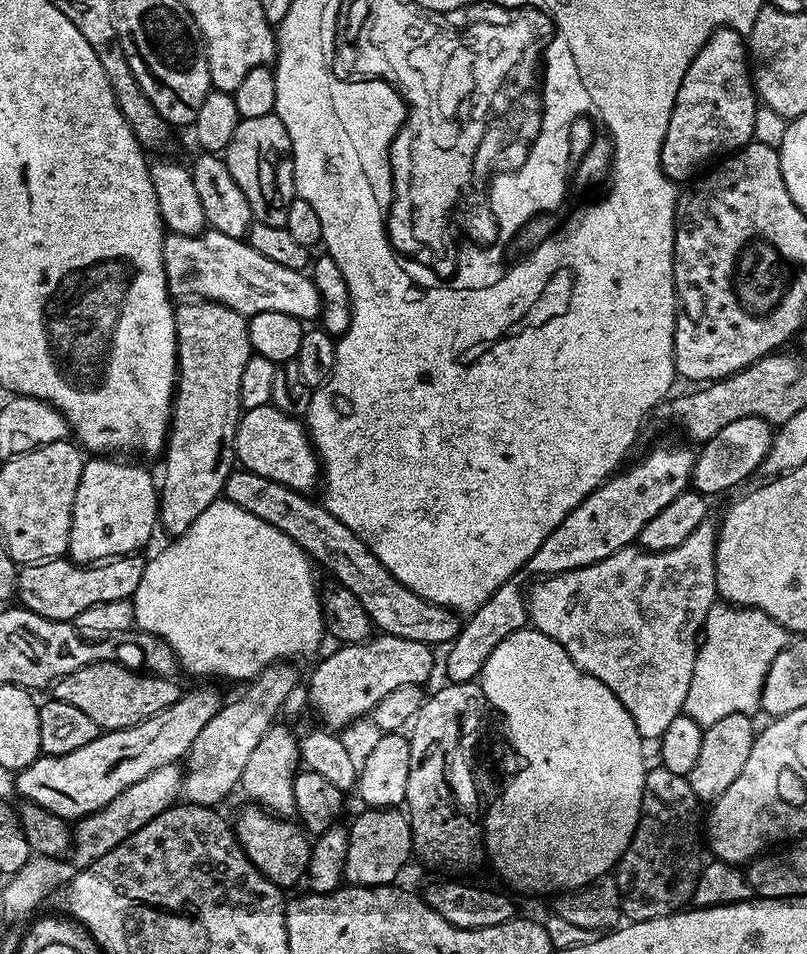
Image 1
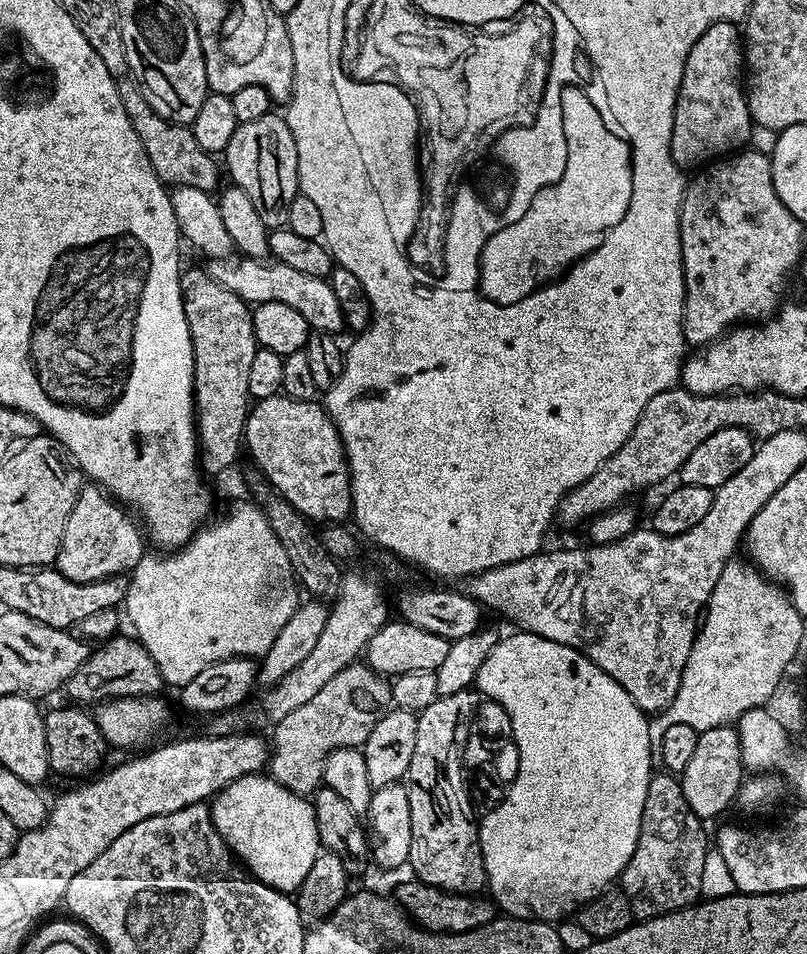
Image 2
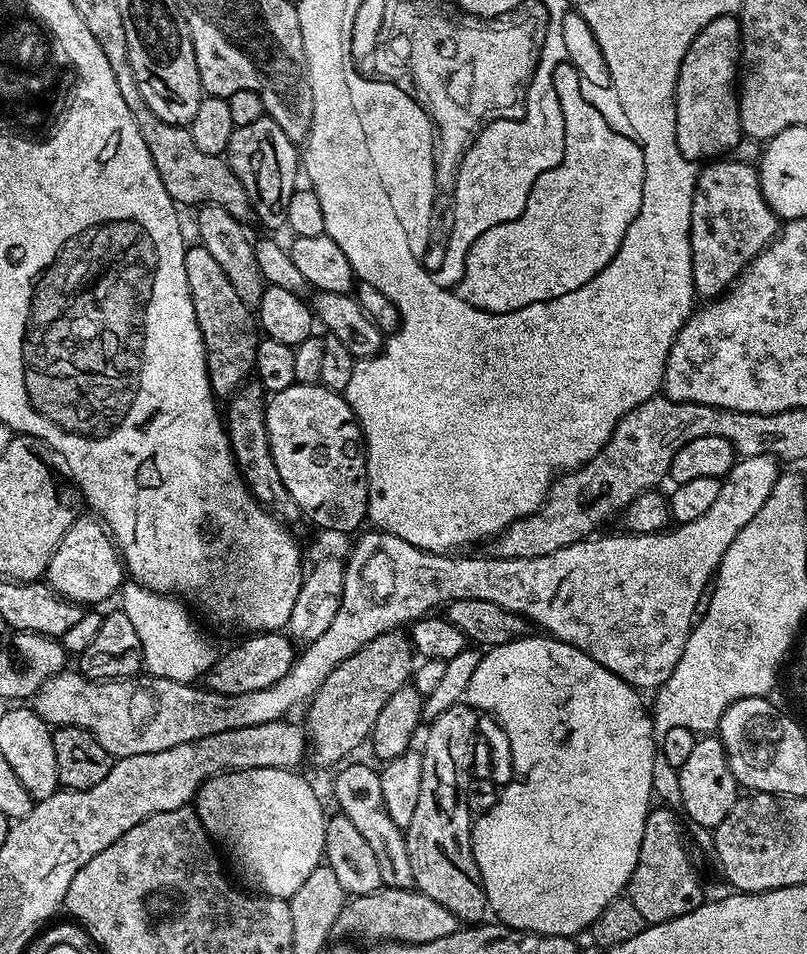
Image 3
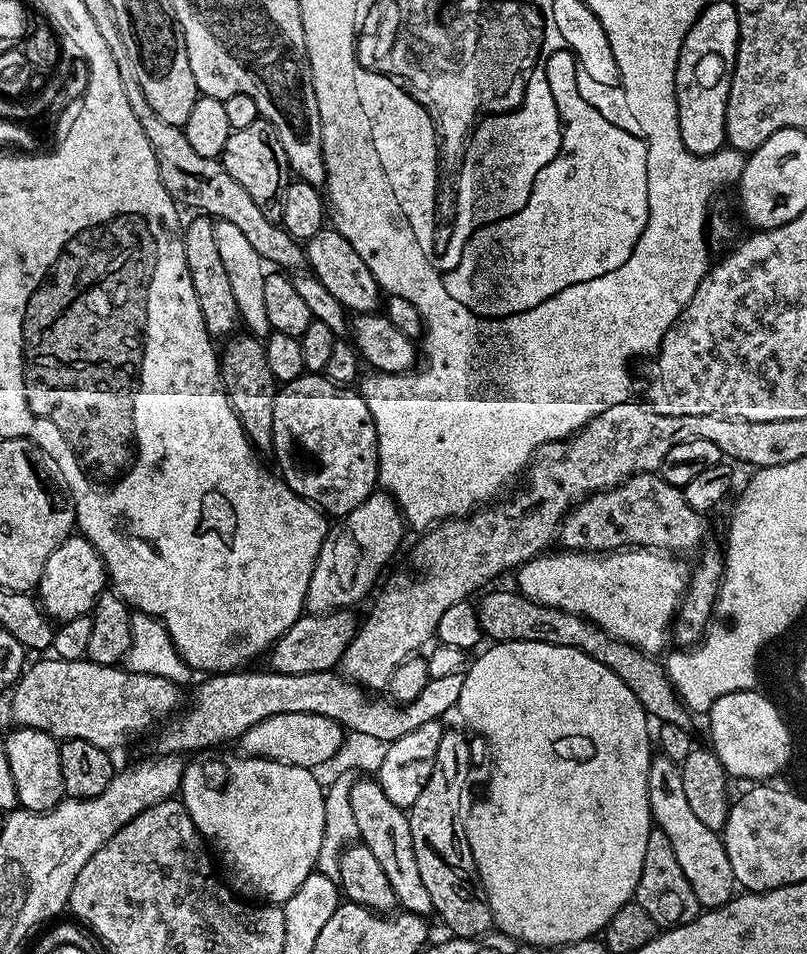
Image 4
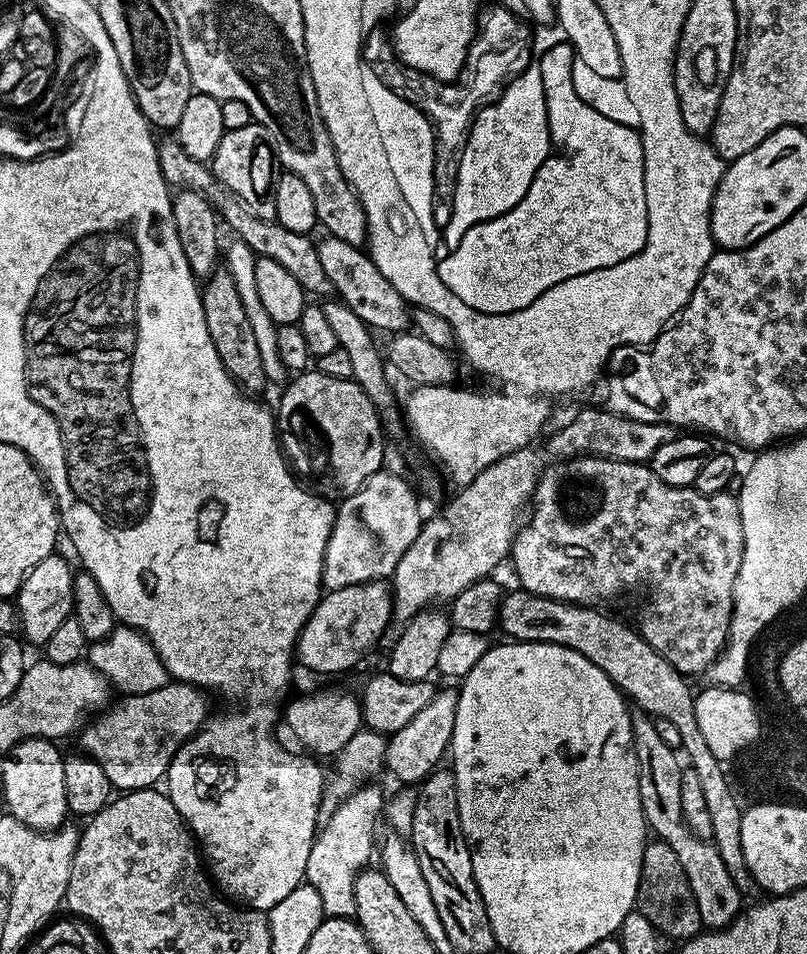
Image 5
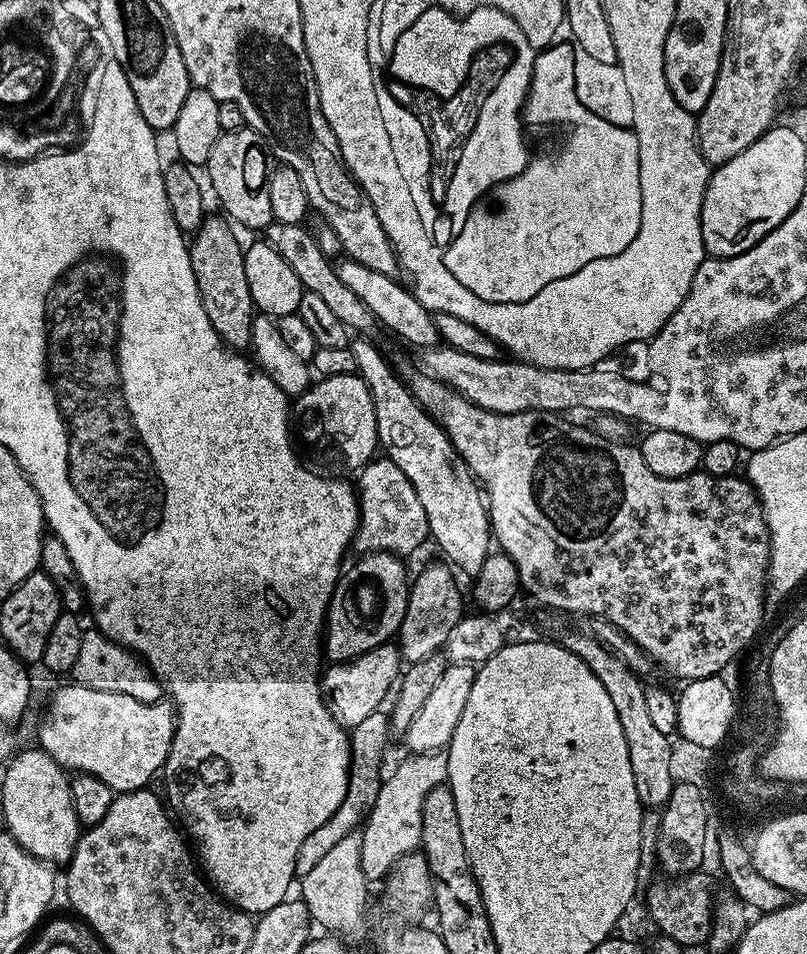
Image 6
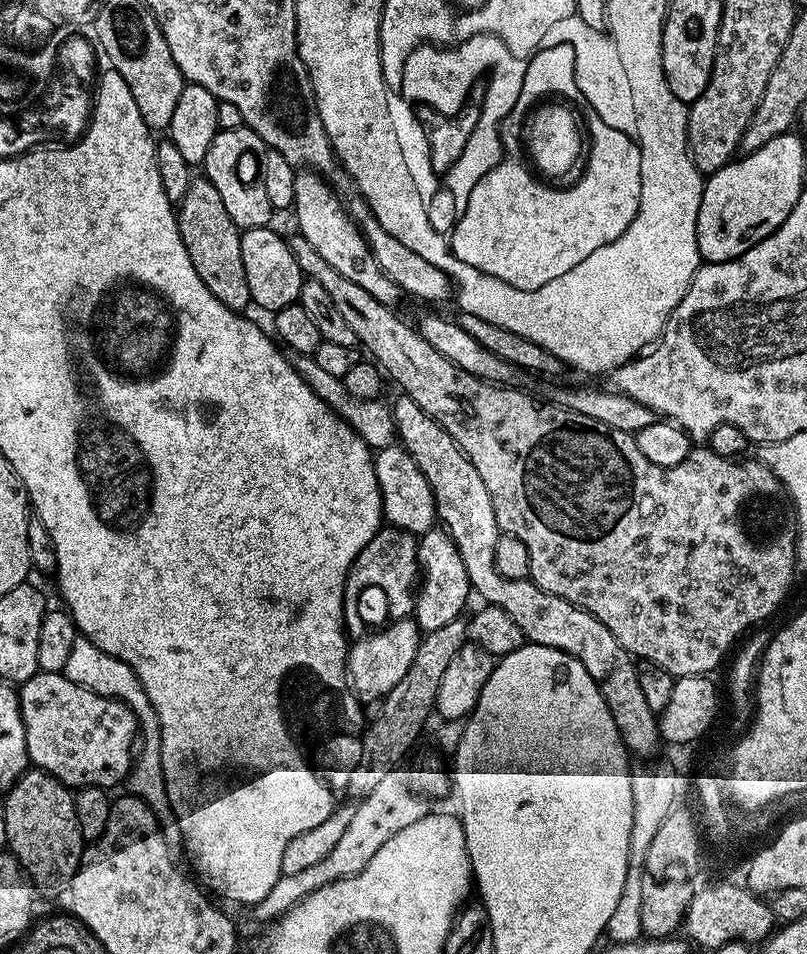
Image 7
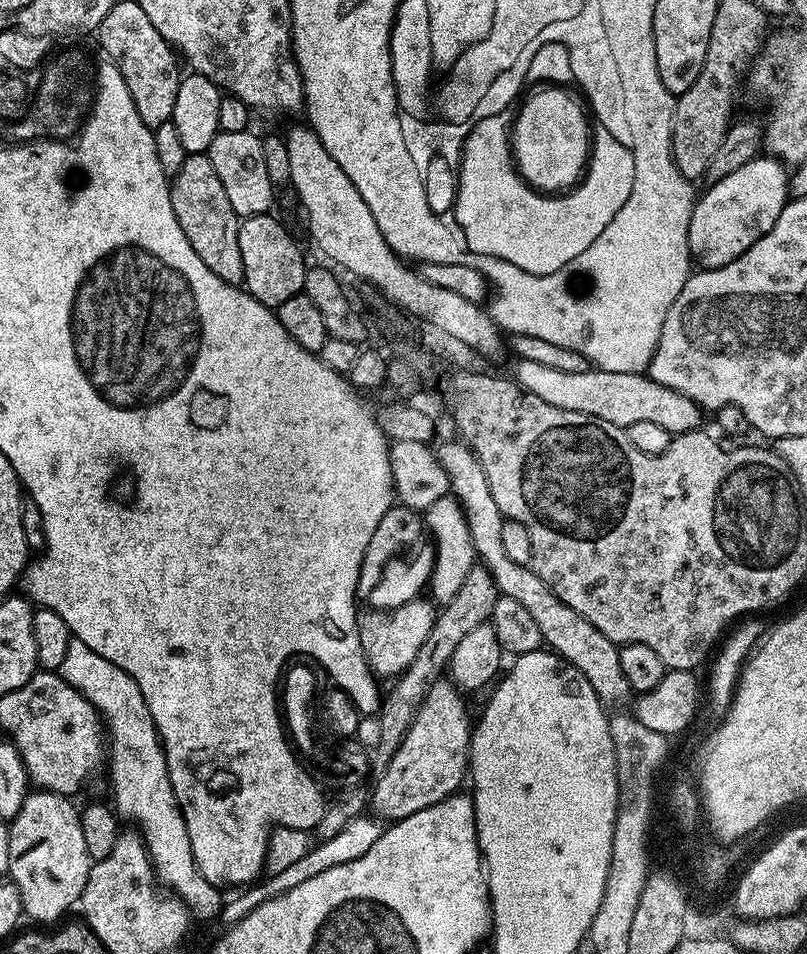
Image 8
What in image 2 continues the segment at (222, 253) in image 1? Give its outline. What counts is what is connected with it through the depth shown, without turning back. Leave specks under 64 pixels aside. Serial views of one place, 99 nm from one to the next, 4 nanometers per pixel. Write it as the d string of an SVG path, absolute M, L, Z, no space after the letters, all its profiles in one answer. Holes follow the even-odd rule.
M240 258L237 261L237 264L228 264L232 262L213 263L210 271L218 283L226 286L226 290L234 290L234 294L238 294L238 298L242 298L250 306L255 306L262 302L282 302L285 306L298 310L298 314L302 314L302 318L306 318L309 329L336 334L339 333L338 330L340 327L342 329L345 327L344 311L338 302L338 298L334 298L334 290L329 286L325 277L319 276L318 278L314 278L311 274L302 274L290 266L269 262L267 259L250 260Z

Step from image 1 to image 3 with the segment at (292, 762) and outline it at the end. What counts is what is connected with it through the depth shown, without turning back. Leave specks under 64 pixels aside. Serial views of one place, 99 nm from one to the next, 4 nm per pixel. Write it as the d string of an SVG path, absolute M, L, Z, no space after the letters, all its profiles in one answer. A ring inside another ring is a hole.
M403 631L383 632L378 638L366 642L362 650L350 654L350 658L346 658L346 662L339 664L330 678L322 682L306 708L310 760L313 760L317 769L327 769L347 761L347 756L363 740L365 743L371 737L374 722L378 714L382 714L382 706L390 702L390 694L409 683L414 672L412 656L412 641Z

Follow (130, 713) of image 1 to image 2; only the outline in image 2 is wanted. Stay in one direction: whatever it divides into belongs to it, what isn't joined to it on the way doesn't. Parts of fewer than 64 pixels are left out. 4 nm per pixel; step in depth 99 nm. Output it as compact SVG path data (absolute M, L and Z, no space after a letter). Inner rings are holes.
M117 634L99 646L93 647L88 657L75 670L66 683L69 701L80 706L95 706L105 700L117 700L127 696L155 696L165 687L158 666L154 666L154 658L131 635Z

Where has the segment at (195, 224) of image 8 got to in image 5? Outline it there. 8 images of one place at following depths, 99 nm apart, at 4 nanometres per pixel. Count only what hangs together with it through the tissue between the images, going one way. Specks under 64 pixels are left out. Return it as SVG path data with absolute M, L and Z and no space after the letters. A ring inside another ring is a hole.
M217 270L203 281L200 301L206 314L206 330L210 330L210 338L214 342L214 350L218 350L218 358L222 358L222 366L232 376L233 382L249 394L260 394L270 377L262 368L262 357L258 350L258 342L254 342L254 329L246 319L246 310L242 306L242 297L234 286L234 278L226 270Z

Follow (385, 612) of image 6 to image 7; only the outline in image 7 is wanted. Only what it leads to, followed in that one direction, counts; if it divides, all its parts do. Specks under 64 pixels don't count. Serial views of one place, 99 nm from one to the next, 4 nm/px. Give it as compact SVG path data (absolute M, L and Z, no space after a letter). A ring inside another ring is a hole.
M391 526L381 527L374 539L366 542L349 568L348 580L344 583L344 627L349 633L360 634L365 631L365 624L358 618L358 596L367 587L381 587L385 591L389 617L392 620L402 620L413 615L414 585L418 580L417 543L417 537L413 533Z

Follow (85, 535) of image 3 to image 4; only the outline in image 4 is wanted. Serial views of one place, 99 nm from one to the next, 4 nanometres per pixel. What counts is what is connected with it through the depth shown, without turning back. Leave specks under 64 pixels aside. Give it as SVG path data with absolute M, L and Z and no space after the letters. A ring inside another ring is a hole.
M73 534L62 541L46 558L44 573L38 585L38 603L44 615L56 622L89 615L96 605L96 597L106 588L104 560L89 540Z

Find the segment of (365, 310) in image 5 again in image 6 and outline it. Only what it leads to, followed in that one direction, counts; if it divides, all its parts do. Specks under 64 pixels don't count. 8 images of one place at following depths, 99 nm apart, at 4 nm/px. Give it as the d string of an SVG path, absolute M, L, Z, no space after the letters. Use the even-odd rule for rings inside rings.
M347 258L336 264L338 278L357 298L362 298L362 306L370 310L377 325L382 329L389 328L400 340L413 344L416 350L435 348L441 343L440 335L436 329L436 317L429 312L422 302L412 292L411 287L399 284L396 276L378 274L378 270L370 270L370 266L362 266L362 262L354 262ZM342 261L342 262L341 262Z

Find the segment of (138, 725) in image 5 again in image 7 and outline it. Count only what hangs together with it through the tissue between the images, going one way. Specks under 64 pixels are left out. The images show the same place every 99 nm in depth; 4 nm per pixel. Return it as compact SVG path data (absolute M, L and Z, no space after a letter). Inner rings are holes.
M35 672L18 691L33 769L50 774L72 790L112 790L119 780L127 781L137 747L138 721L125 704L70 682L63 672Z

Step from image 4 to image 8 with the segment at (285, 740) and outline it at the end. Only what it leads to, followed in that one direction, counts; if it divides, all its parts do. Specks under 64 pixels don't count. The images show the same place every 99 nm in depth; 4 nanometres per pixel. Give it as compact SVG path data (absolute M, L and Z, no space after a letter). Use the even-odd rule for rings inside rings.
M413 598L392 611L365 610L359 613L360 621L360 648L369 668L377 677L389 676L395 678L406 671L410 662L414 662L414 654L426 642L426 634L436 621L437 605L431 599L419 600Z

